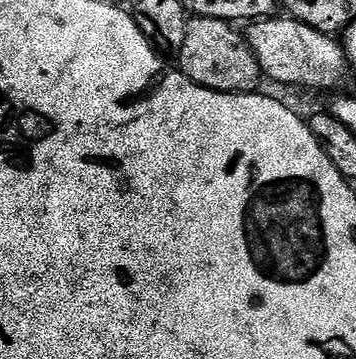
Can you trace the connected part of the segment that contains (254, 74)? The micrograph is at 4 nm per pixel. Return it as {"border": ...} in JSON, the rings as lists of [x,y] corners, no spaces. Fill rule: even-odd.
{"border":[[[193,16],[190,19],[189,25],[187,26],[187,38],[183,38],[183,46],[181,47],[181,51],[179,53],[179,59],[181,59],[181,64],[179,64],[179,71],[183,73],[185,77],[192,82],[192,84],[197,84],[200,88],[209,88],[213,92],[257,92],[259,86],[257,83],[262,83],[263,77],[261,75],[261,67],[259,66],[259,62],[255,58],[255,54],[253,53],[253,49],[250,48],[248,39],[244,35],[241,36],[236,32],[234,25],[227,20],[216,20],[215,18],[203,18],[202,16]]]}

